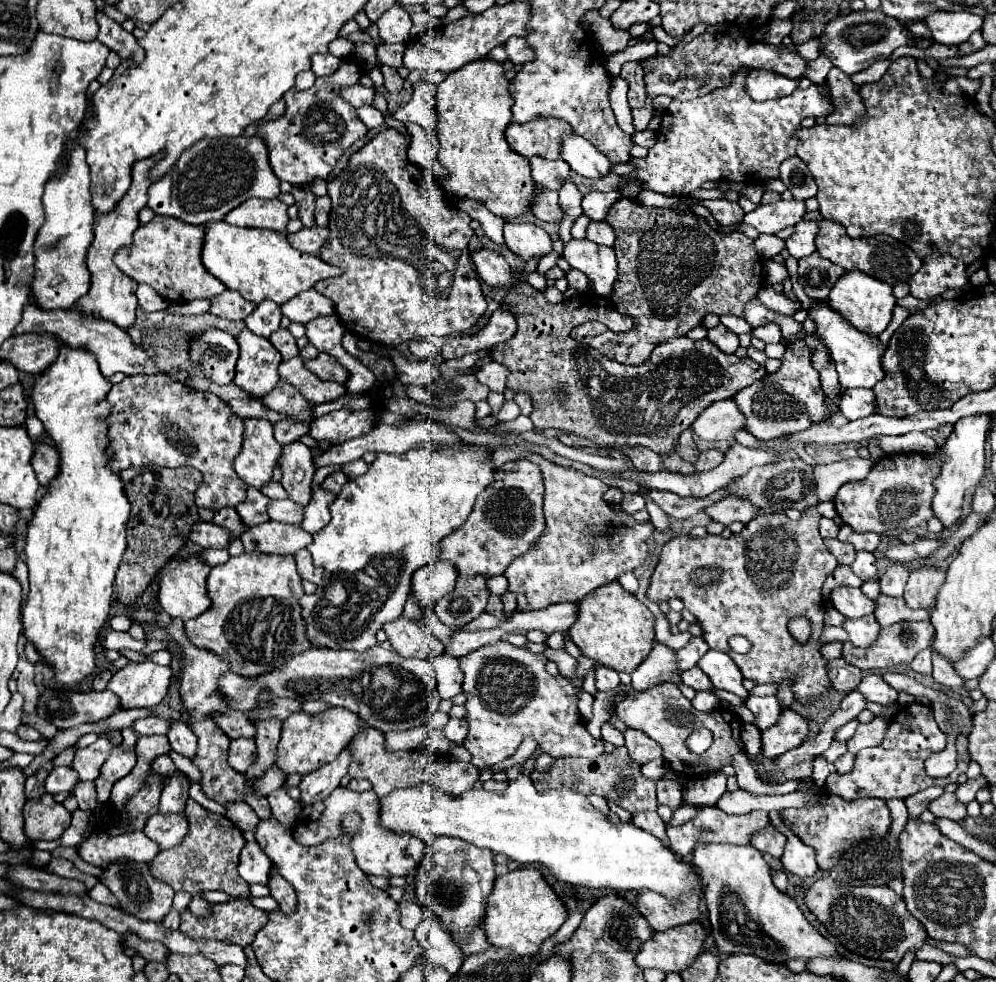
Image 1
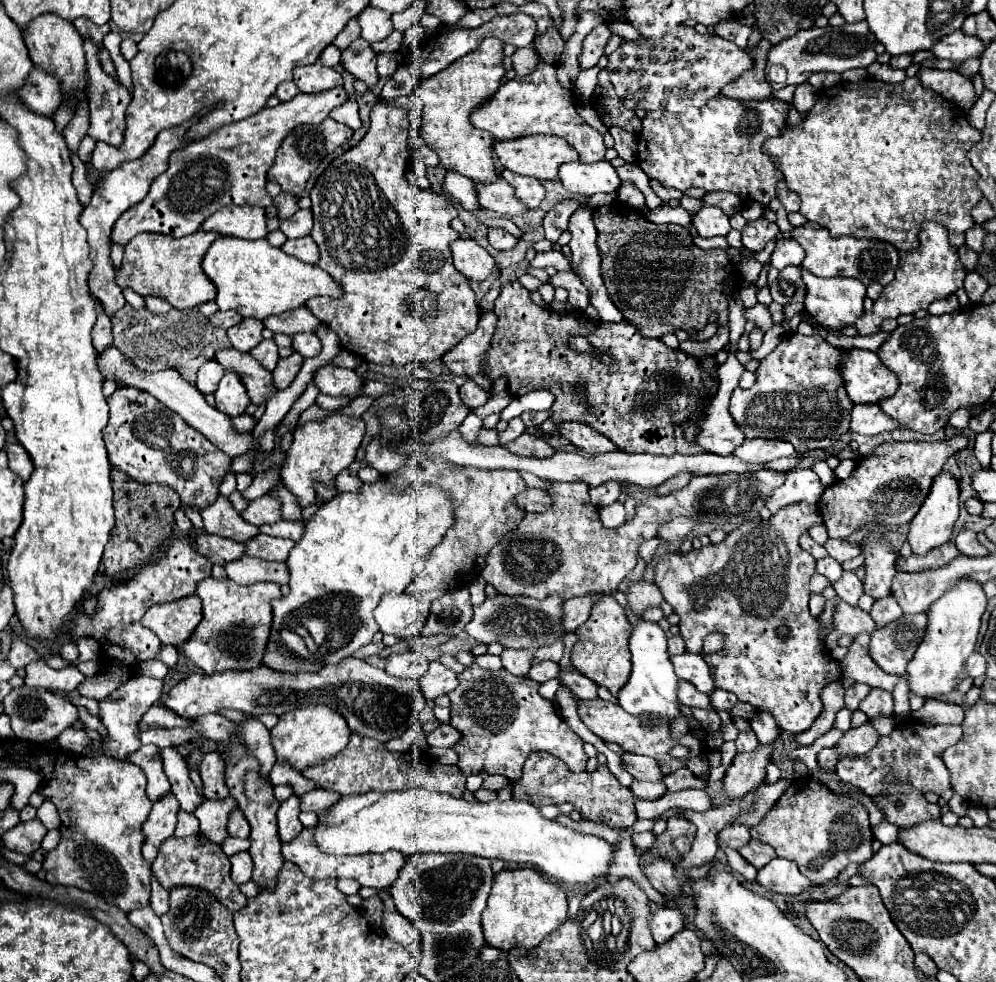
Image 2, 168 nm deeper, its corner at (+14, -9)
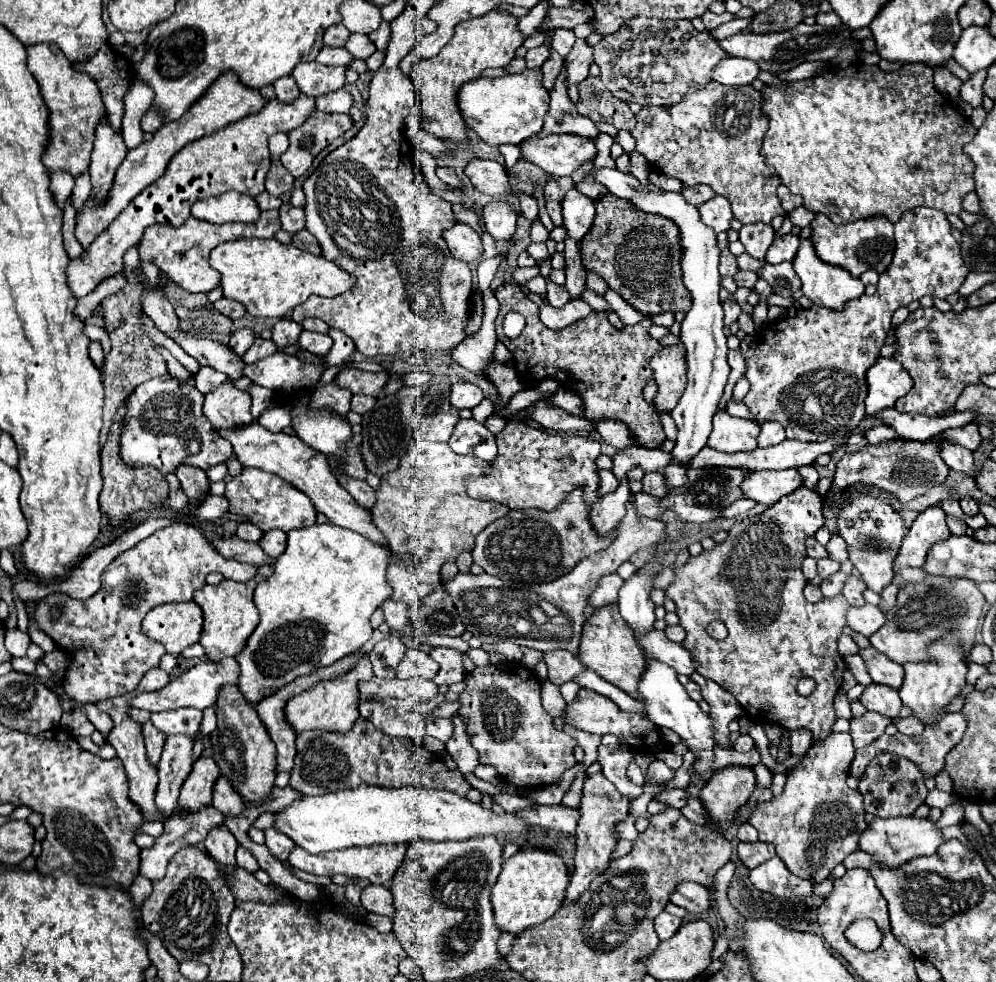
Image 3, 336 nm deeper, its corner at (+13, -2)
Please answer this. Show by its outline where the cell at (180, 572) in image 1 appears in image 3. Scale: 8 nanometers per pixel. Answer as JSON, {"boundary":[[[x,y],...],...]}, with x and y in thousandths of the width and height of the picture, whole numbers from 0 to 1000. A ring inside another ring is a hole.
{"boundary":[[[192,611],[184,615],[156,617],[144,631],[144,644],[166,658],[174,668],[180,668],[188,658],[200,654],[204,640],[204,623]]]}

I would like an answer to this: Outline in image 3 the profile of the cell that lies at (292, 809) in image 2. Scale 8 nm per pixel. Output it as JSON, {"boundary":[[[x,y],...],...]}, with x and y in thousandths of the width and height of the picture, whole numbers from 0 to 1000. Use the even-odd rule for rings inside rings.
{"boundary":[[[276,843],[266,845],[266,862],[268,862],[270,868],[272,868],[278,876],[282,876],[282,878],[286,878],[288,872],[292,870],[292,866],[296,864],[294,855],[292,855],[290,851],[278,847]]]}

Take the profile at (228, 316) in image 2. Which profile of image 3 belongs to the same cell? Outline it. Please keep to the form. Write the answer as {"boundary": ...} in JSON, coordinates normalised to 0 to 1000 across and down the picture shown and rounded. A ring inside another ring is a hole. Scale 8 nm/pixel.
{"boundary":[[[222,303],[222,305],[218,305],[218,308],[216,308],[216,314],[218,314],[222,320],[230,322],[232,326],[238,326],[238,324],[242,324],[242,322],[246,320],[246,312],[244,312],[242,308],[238,308],[238,305],[230,305],[230,303]]]}

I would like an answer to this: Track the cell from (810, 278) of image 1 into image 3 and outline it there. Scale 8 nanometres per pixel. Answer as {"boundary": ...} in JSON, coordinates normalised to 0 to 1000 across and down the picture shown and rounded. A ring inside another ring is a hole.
{"boundary":[[[784,267],[780,271],[768,269],[760,277],[760,281],[766,283],[766,285],[770,285],[780,301],[796,301],[796,297],[800,297],[804,293],[802,281],[798,279],[794,267]]]}

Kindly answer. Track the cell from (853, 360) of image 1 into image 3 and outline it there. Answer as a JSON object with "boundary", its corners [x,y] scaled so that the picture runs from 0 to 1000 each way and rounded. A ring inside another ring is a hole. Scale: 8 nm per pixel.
{"boundary":[[[883,365],[870,377],[870,393],[872,393],[872,401],[868,405],[868,420],[870,420],[870,424],[879,424],[881,420],[885,420],[889,415],[897,415],[899,409],[917,395],[917,385],[913,383],[913,379],[901,367],[897,367],[897,365]]]}

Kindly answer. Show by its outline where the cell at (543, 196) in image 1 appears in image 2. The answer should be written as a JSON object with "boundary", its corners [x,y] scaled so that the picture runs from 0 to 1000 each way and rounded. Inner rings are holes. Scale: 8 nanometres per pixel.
{"boundary":[[[504,180],[498,186],[490,186],[490,188],[478,186],[478,197],[484,213],[498,215],[510,223],[518,219],[526,219],[530,215],[530,211],[526,211],[526,207],[518,203],[518,197]]]}

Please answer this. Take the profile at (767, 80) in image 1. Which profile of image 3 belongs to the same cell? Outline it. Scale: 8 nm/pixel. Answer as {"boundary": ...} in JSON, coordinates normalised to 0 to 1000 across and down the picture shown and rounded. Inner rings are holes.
{"boundary":[[[728,59],[720,69],[716,69],[716,81],[730,88],[746,88],[754,86],[762,75],[762,67],[756,65],[756,61],[748,59]]]}

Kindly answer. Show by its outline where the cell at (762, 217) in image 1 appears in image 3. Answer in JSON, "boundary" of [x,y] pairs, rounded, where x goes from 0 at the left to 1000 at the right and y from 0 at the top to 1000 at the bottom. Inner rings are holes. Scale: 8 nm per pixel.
{"boundary":[[[750,228],[742,234],[742,244],[748,251],[748,257],[760,265],[768,265],[768,259],[778,242],[778,234],[772,228]]]}

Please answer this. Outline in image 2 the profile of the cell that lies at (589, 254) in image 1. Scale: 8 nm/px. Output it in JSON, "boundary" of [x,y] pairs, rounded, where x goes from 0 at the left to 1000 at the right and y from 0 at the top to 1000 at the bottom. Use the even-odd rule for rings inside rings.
{"boundary":[[[554,254],[554,256],[539,258],[536,266],[532,267],[532,272],[543,274],[558,274],[558,276],[576,276],[574,264],[568,262],[564,256]]]}

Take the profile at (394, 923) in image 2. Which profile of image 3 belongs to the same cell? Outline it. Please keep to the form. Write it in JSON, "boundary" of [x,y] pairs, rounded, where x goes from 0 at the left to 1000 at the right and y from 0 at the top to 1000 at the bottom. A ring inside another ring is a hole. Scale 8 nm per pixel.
{"boundary":[[[370,900],[368,904],[364,904],[364,908],[362,908],[362,921],[364,921],[364,925],[368,929],[385,931],[385,933],[391,933],[391,935],[397,933],[395,914],[393,914],[393,908],[387,902]]]}

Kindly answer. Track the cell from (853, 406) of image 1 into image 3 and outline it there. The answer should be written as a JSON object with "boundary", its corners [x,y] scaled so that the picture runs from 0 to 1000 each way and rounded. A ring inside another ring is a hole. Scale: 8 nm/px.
{"boundary":[[[899,415],[885,418],[879,426],[887,428],[887,432],[899,436],[905,440],[905,444],[913,448],[933,448],[935,444],[941,444],[953,436],[963,436],[981,426],[977,418],[969,420],[951,420],[949,424],[929,424],[929,422],[905,422]]]}

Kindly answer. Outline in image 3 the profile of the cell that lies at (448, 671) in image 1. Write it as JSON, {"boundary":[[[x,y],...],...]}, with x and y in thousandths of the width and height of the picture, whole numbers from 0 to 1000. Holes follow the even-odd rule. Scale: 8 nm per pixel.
{"boundary":[[[439,658],[431,664],[431,668],[441,676],[441,684],[435,690],[435,695],[439,699],[451,699],[451,697],[463,695],[467,690],[467,680],[465,680],[467,664],[461,664],[457,660]]]}

